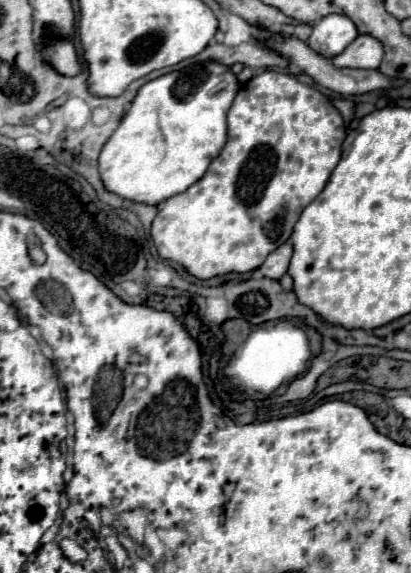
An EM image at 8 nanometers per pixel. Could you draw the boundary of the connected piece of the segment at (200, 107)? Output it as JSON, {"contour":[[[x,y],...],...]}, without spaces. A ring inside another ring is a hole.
{"contour":[[[206,60],[184,70],[168,72],[156,80],[146,82],[130,110],[124,114],[120,126],[114,130],[110,140],[104,144],[98,158],[100,174],[106,190],[144,204],[160,204],[166,198],[184,192],[188,186],[198,182],[212,158],[218,156],[226,144],[226,114],[240,90],[240,82],[230,66],[224,66],[216,60]]]}

